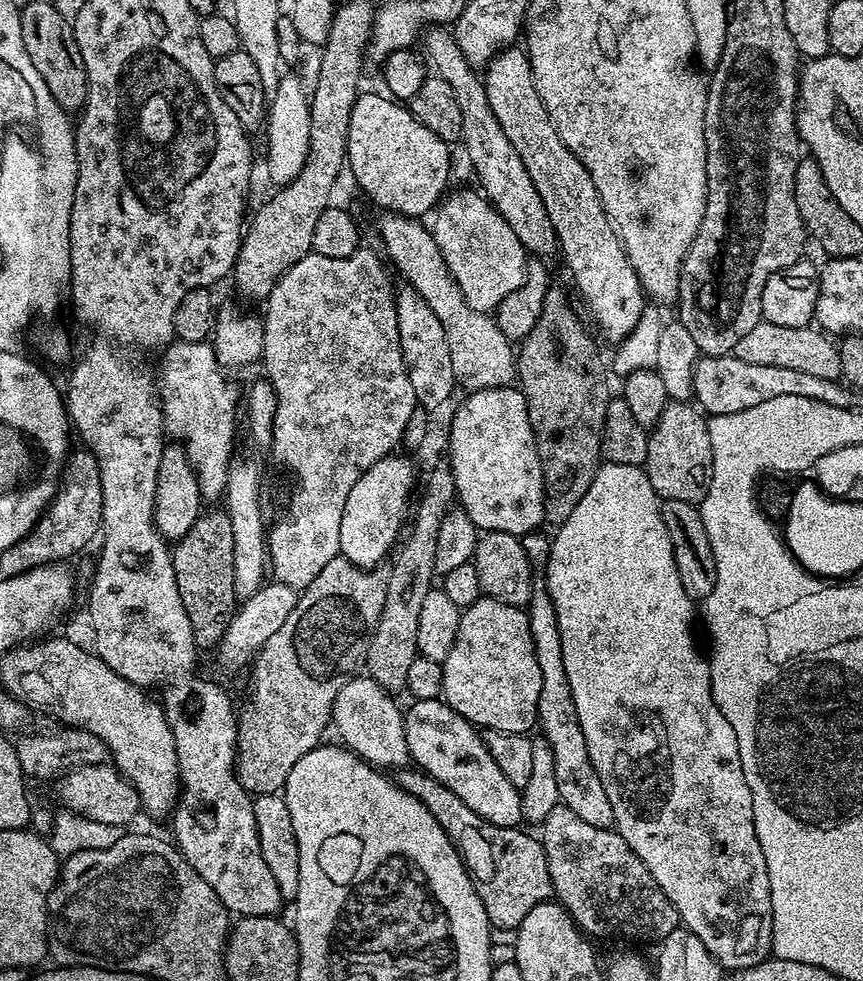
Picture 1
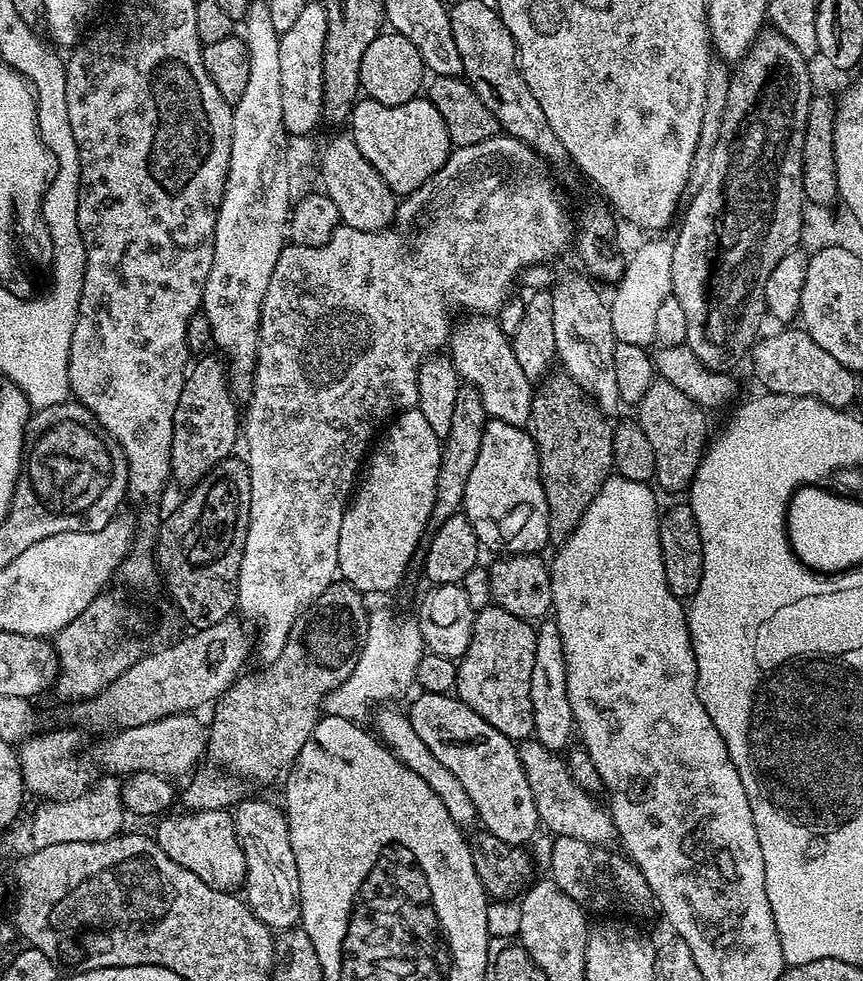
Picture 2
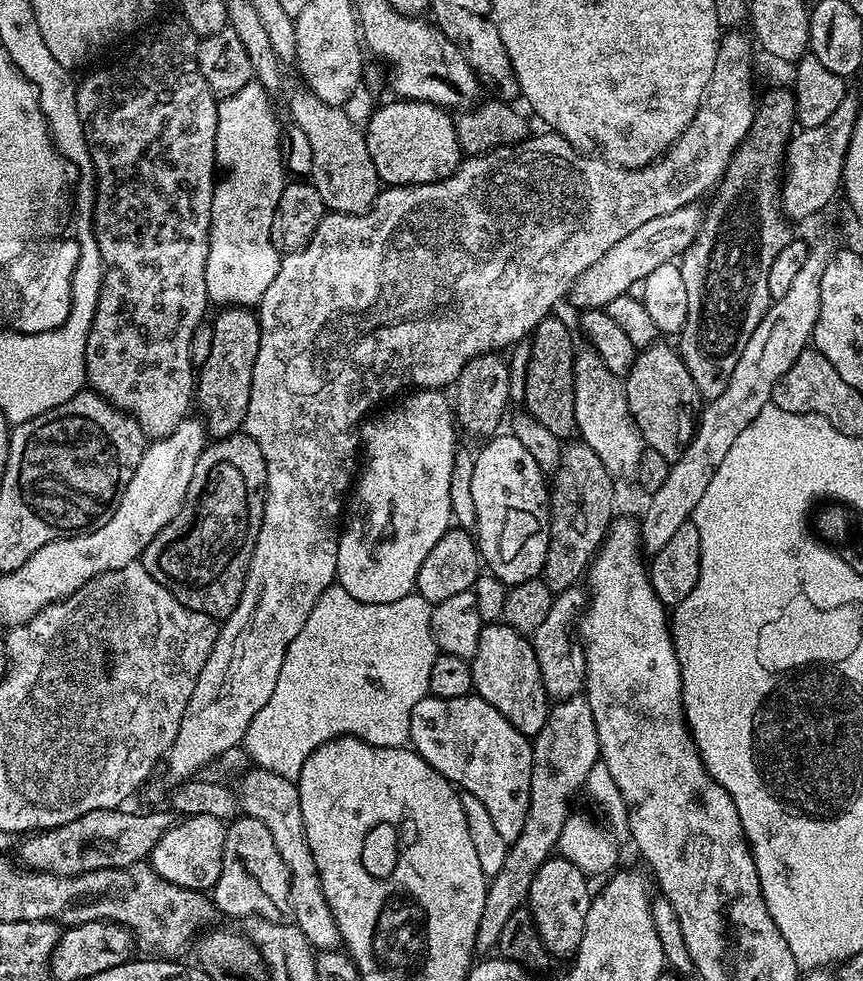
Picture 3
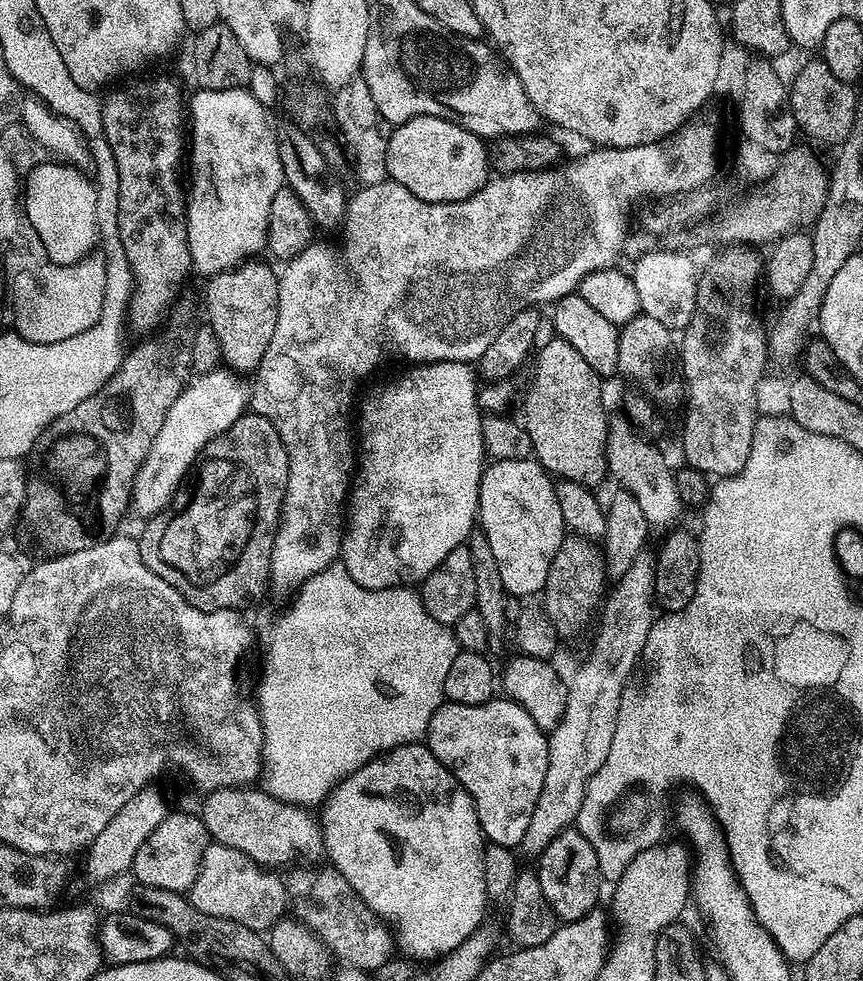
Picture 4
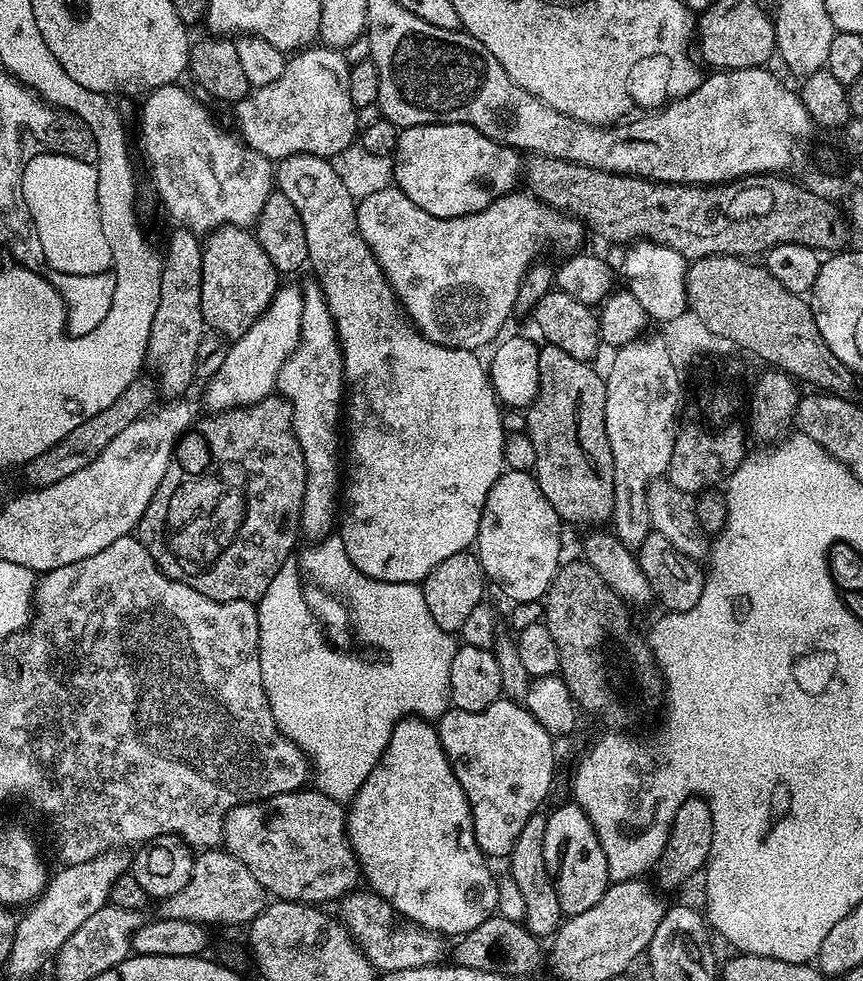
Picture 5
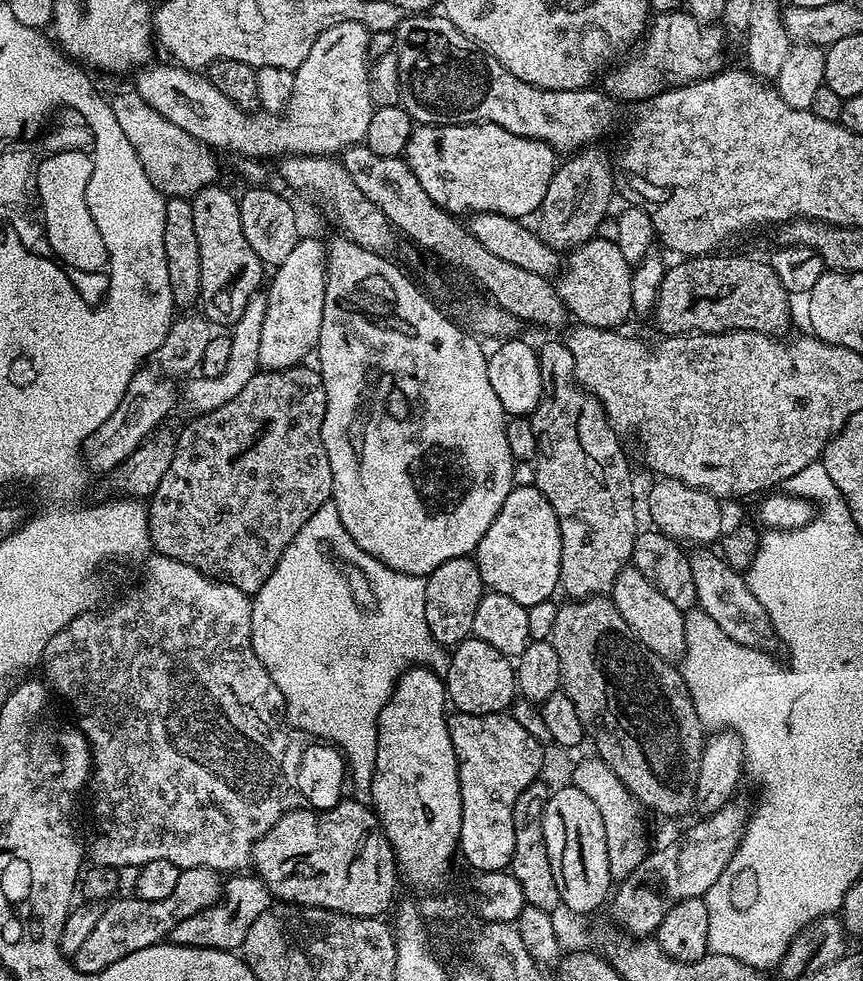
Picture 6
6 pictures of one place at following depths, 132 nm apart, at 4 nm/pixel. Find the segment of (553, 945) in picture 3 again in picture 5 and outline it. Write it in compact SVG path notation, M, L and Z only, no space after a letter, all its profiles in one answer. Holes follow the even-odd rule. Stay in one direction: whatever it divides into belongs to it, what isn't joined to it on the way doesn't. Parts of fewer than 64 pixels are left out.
M575 802L549 811L547 817L544 853L552 885L558 894L558 906L562 906L565 917L577 916L582 914L582 910L590 910L590 906L594 906L608 889L606 855L590 818Z

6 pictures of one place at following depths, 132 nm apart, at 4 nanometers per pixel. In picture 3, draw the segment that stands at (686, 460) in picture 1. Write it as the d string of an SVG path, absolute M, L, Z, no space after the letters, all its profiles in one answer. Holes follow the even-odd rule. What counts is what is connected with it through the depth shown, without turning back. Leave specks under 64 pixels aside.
M653 342L637 355L636 361L632 363L632 369L627 376L623 377L623 382L630 414L636 420L636 429L640 431L640 437L644 439L645 445L669 462L674 462L684 453L686 446L690 446L692 436L696 433L698 416L695 411L692 413L688 409L688 404L699 405L702 400L694 378L690 378L690 370L686 370L684 357L673 345L671 348L668 344Z

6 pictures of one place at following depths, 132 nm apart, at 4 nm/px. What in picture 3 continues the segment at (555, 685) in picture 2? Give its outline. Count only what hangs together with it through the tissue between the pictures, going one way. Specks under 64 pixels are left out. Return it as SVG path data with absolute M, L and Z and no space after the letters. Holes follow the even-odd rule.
M570 590L559 593L550 606L550 614L546 614L546 618L538 625L538 630L530 634L532 649L538 658L541 684L549 701L552 702L569 700L581 691L584 684L584 653L574 643L574 625L578 620L578 608L576 612L576 598L573 594Z

